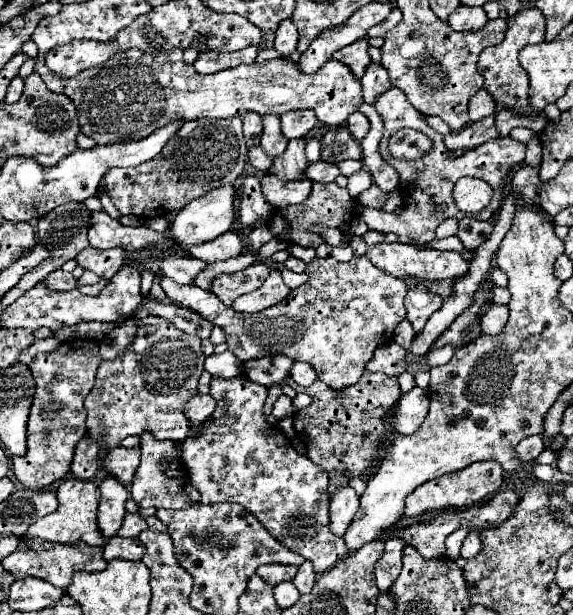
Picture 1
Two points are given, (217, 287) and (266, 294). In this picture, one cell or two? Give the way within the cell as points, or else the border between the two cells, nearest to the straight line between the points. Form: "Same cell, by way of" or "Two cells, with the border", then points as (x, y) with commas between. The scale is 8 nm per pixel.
Two cells, with the border (232, 306), (235, 299), (259, 289), (270, 275), (271, 267)

